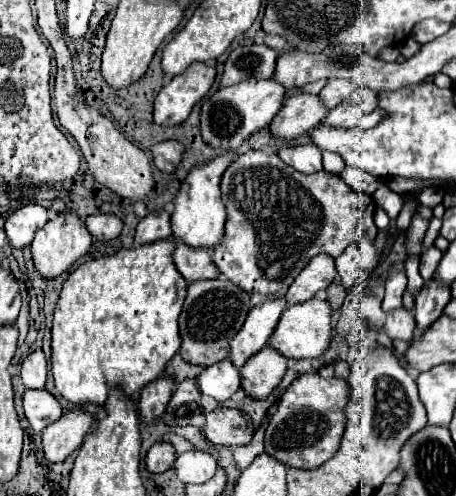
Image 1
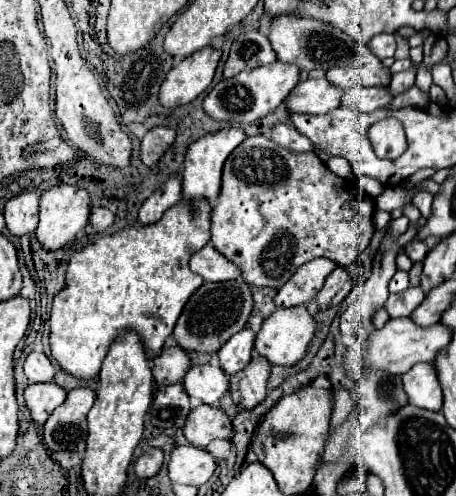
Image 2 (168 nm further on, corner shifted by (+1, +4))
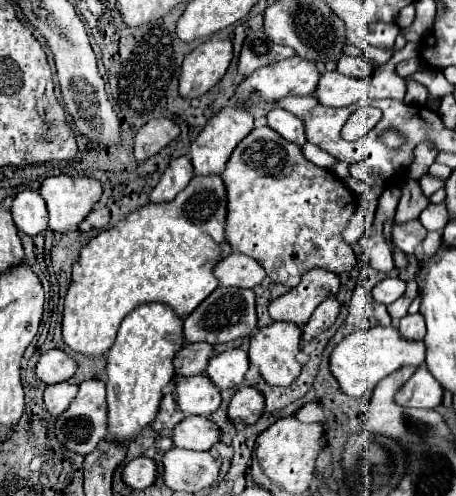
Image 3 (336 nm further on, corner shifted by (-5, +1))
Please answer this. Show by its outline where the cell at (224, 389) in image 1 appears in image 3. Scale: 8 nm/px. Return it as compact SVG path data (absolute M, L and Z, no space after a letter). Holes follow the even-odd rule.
M208 375L182 377L176 385L176 403L184 415L210 417L222 403L220 389L210 381Z

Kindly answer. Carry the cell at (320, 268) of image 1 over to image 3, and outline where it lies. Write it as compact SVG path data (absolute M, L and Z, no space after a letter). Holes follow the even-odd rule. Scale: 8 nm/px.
M318 267L308 269L306 275L302 275L300 285L292 287L288 293L270 303L270 317L274 321L294 321L296 325L304 325L324 297L336 295L338 289L340 279L336 273Z

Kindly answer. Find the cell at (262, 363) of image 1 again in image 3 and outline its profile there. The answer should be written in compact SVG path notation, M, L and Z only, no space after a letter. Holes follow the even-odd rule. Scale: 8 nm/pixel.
M240 387L228 407L228 417L236 425L252 425L264 413L264 397L256 387Z

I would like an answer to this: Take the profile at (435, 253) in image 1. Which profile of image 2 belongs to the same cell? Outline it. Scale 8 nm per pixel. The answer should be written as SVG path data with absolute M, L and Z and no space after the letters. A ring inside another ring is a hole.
M426 238L426 240L412 240L412 242L408 242L406 246L402 246L402 250L404 250L404 254L412 260L412 262L422 262L424 260L424 256L436 246L436 242L438 242L440 238Z

